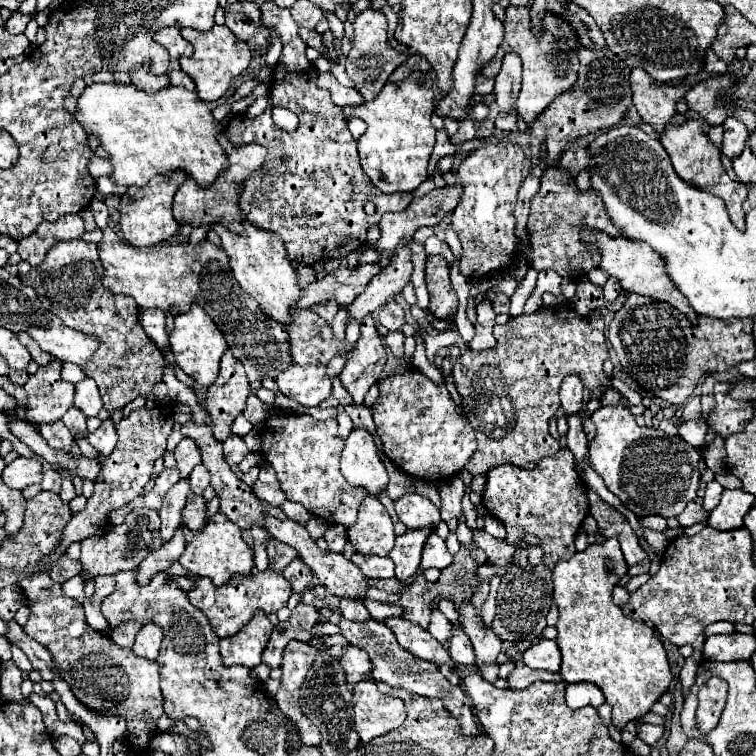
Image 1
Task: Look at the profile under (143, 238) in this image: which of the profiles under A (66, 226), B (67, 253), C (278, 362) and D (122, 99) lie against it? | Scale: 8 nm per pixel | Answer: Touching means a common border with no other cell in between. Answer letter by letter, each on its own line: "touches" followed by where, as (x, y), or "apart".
A: apart
B: apart
C: touches (142, 246)
D: touches (159, 175)

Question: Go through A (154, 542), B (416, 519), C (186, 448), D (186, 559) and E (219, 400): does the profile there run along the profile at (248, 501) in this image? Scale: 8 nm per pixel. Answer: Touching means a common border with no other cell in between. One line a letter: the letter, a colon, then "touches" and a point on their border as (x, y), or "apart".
A: apart
B: apart
C: touches (197, 446)
D: touches (230, 519)
E: touches (213, 435)

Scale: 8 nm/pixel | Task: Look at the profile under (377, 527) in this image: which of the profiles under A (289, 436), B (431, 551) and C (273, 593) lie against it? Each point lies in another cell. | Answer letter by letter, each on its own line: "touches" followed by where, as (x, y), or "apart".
A: touches (357, 512)
B: apart
C: apart

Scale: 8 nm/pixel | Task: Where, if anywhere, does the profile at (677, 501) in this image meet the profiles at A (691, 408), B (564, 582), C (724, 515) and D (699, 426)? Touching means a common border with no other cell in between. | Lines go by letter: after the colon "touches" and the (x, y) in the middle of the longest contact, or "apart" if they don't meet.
A: apart
B: apart
C: apart
D: touches (689, 443)

